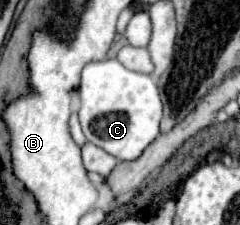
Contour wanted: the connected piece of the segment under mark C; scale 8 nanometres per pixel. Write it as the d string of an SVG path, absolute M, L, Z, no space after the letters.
M117 58L91 62L83 68L79 84L79 122L85 138L115 156L117 160L135 160L157 138L163 114L163 102L157 82L149 74L123 68Z

